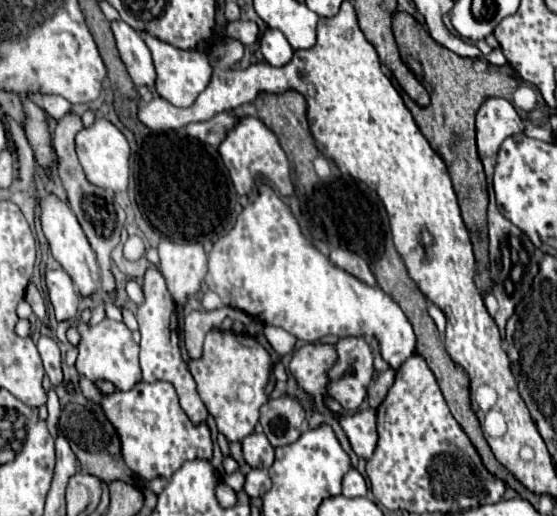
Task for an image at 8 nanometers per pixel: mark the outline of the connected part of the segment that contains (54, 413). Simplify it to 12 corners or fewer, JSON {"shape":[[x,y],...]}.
{"shape":[[54,388],[47,393],[47,428],[53,438],[61,407]]}

